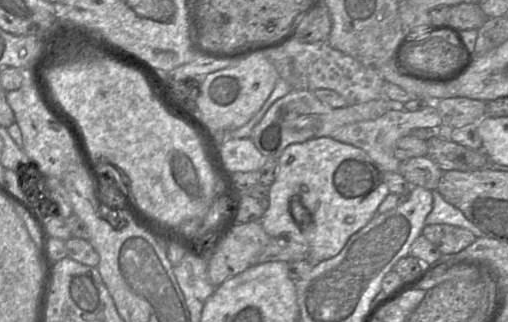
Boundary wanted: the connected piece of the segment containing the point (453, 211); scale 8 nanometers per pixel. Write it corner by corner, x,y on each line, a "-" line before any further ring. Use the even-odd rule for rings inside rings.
437,190
431,192
433,207
425,220
425,225
447,224
466,229
476,238
486,237
460,210
446,202

